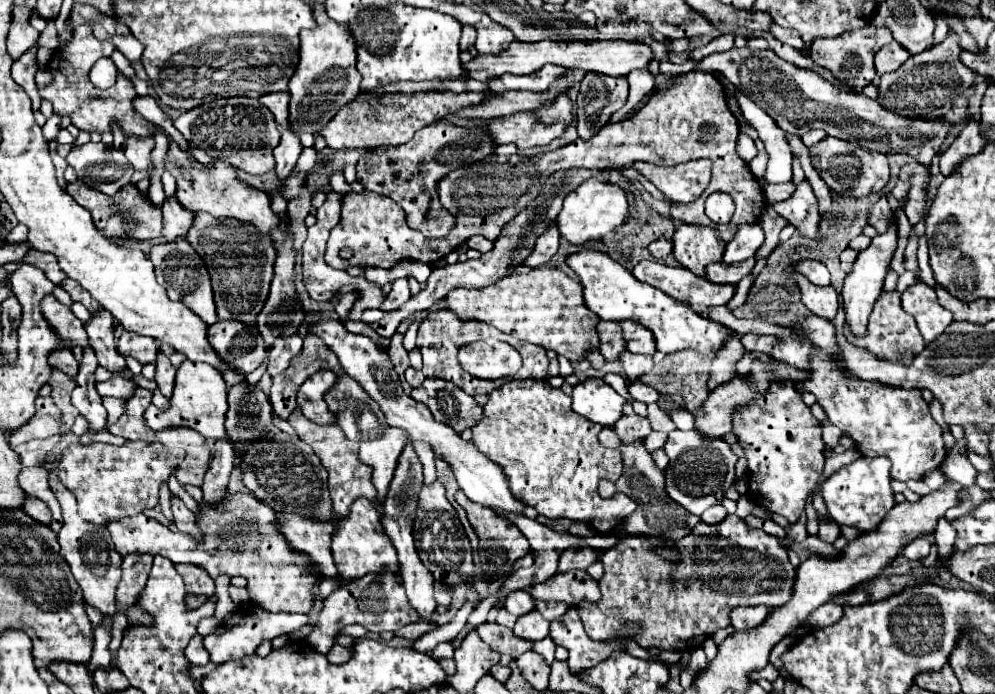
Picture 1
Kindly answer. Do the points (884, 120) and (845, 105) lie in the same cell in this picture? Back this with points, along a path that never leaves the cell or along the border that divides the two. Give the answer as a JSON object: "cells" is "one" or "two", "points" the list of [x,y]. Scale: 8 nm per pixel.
{"cells":"one","points":[[864,114]]}

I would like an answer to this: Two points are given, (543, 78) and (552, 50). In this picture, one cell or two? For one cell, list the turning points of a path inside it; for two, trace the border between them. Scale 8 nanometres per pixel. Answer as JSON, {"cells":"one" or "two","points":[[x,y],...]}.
{"cells":"two","points":[[500,78],[506,73],[524,76],[538,71],[538,69],[547,64],[561,65],[567,70]]}

